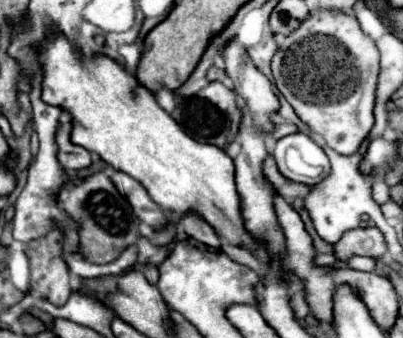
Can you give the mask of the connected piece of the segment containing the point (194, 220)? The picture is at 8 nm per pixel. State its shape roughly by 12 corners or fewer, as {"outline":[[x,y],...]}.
{"outline":[[194,213],[184,215],[180,225],[190,237],[220,249],[220,237]]}

